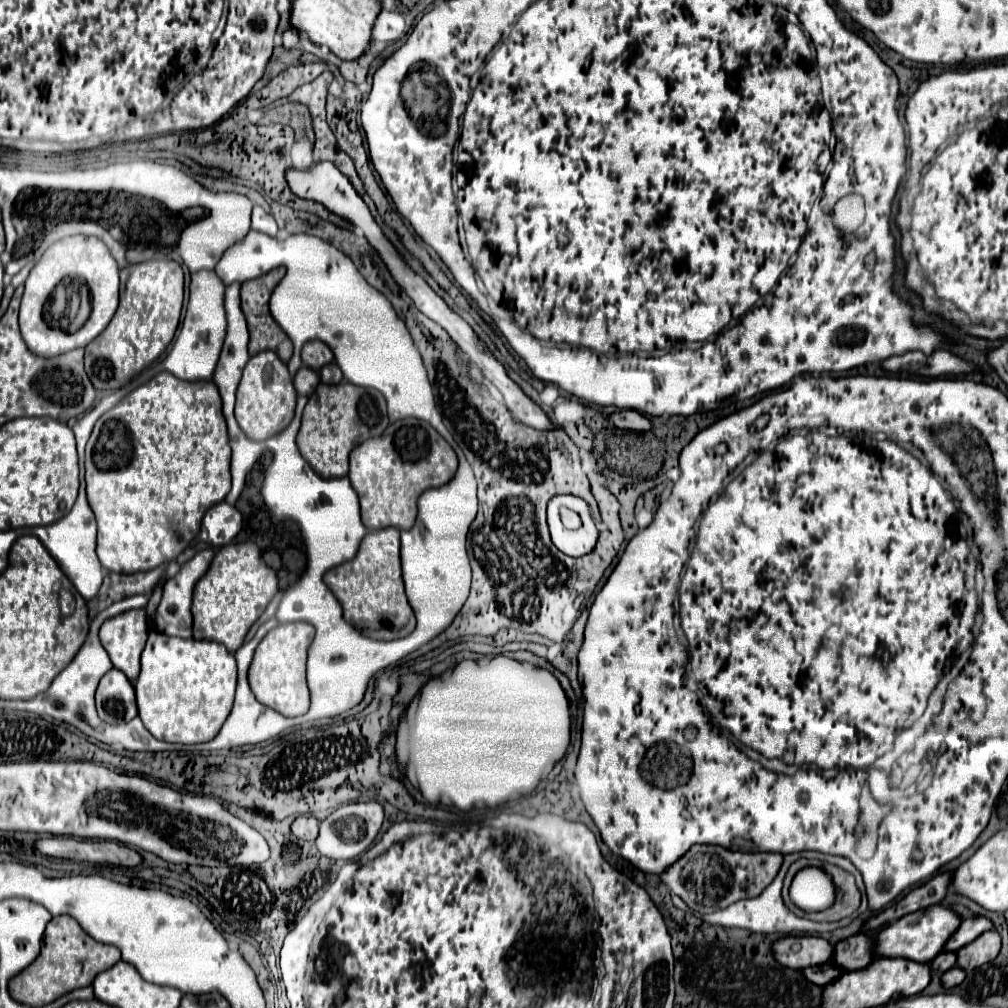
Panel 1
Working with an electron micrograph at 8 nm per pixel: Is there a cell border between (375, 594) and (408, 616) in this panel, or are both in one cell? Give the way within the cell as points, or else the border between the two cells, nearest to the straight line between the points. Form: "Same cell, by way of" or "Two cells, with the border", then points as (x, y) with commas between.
Same cell, by way of (385, 614)

